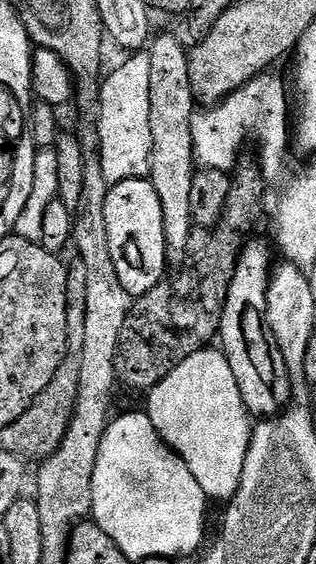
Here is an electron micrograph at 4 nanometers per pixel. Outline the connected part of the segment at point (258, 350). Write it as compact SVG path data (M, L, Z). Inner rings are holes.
M259 239L247 241L237 262L223 311L221 350L226 354L229 366L233 366L248 412L255 418L270 418L279 415L292 403L293 393L285 358L267 328L267 291L271 285L273 263L270 246Z

